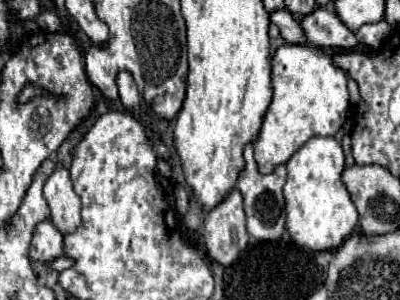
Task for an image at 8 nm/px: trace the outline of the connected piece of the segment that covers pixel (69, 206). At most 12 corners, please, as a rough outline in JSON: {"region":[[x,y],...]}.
{"region":[[56,165],[44,185],[52,223],[62,235],[82,225],[82,203],[68,169]]}

